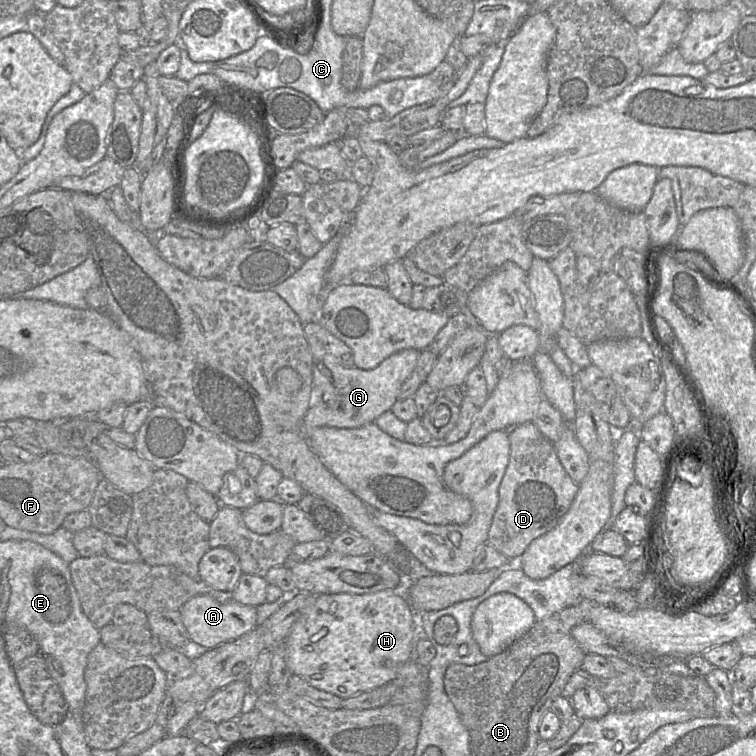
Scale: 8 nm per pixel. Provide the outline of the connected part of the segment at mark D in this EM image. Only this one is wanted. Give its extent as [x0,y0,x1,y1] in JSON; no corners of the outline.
[486,421,579,563]

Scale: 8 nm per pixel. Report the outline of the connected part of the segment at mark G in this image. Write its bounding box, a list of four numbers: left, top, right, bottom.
[302,349,420,438]

